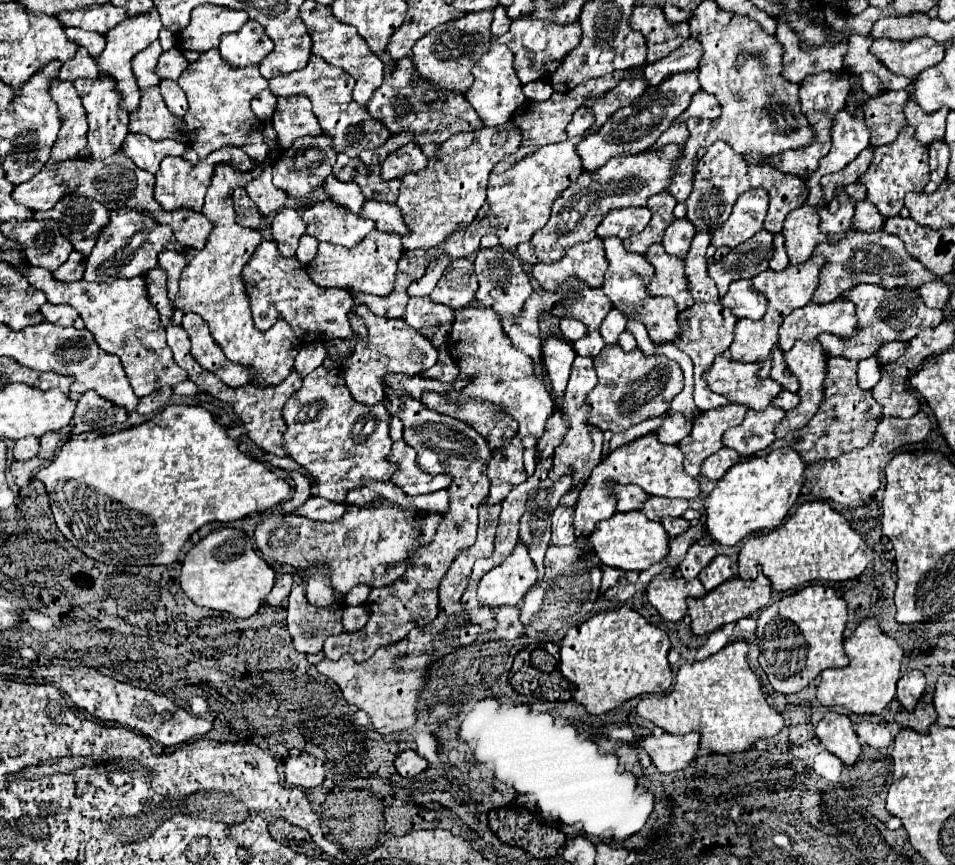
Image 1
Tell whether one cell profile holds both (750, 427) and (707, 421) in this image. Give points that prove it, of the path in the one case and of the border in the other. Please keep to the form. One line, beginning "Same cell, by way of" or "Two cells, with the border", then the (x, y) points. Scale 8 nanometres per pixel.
Two cells, with the border (724, 447), (722, 441), (724, 433), (730, 427), (738, 426), (739, 424), (741, 424), (743, 418), (745, 417), (745, 414), (750, 409)

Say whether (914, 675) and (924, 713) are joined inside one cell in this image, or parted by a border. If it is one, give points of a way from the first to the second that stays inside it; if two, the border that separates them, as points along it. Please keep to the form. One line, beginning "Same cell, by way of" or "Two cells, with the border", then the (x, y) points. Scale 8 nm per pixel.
Two cells, with the border (902, 709), (913, 711), (916, 708), (916, 705), (921, 701)

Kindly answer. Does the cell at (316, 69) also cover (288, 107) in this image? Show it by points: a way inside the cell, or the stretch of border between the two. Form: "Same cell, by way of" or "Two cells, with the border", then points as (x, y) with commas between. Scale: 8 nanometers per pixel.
Two cells, with the border (278, 97), (290, 98), (291, 96), (301, 94), (307, 96), (312, 104), (314, 115), (321, 125), (322, 133)

